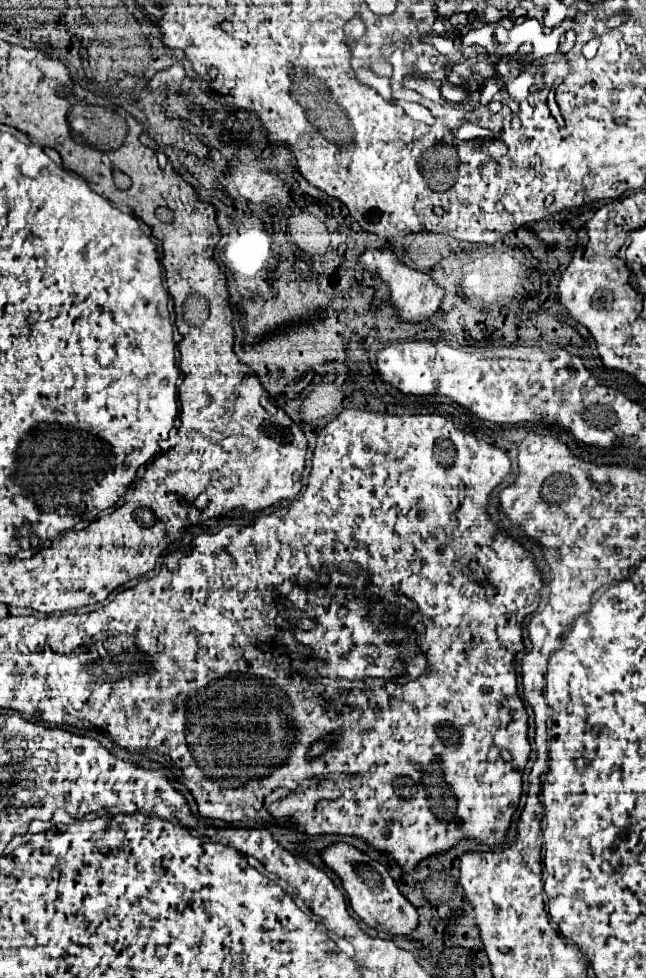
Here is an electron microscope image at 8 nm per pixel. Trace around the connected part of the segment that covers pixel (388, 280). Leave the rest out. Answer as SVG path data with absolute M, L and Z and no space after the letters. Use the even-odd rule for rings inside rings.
M367 249L357 257L357 263L363 265L375 279L381 279L389 287L391 303L401 321L419 323L423 319L429 319L443 303L445 289L429 273L407 267L393 249Z

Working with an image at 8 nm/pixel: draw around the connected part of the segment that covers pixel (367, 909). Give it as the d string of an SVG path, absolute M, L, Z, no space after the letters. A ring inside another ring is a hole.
M333 843L333 845L325 847L319 855L321 855L323 863L343 879L343 887L347 889L349 903L351 903L353 911L369 927L383 929L391 937L393 935L407 935L417 927L417 909L399 893L389 871L379 861L369 859L369 855L365 855L363 851L355 849L349 843Z

